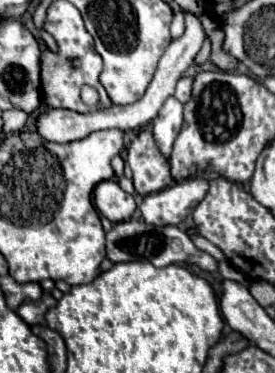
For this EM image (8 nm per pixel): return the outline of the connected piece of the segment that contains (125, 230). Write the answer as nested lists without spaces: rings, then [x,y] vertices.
[[[122,221],[106,233],[106,257],[112,263],[120,261],[150,261],[154,267],[164,267],[168,263],[196,263],[204,271],[218,271],[218,263],[212,255],[196,249],[190,237],[178,227],[152,227],[144,221]]]

